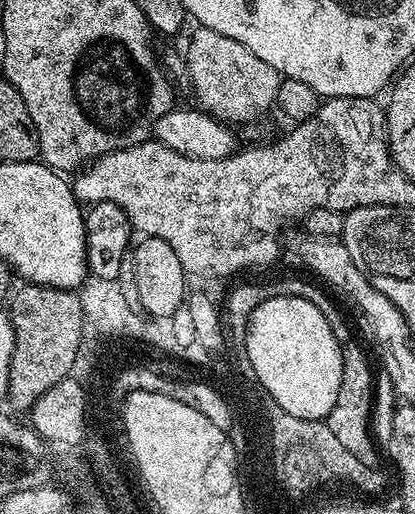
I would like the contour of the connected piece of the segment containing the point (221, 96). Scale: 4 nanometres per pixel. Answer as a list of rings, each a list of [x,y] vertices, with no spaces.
[[[199,27],[196,30],[187,45],[185,60],[187,77],[195,88],[198,104],[223,123],[251,121],[267,108],[270,110],[277,99],[281,74],[269,67],[265,59],[257,59],[257,55],[237,43],[237,39],[229,39],[212,29]]]

